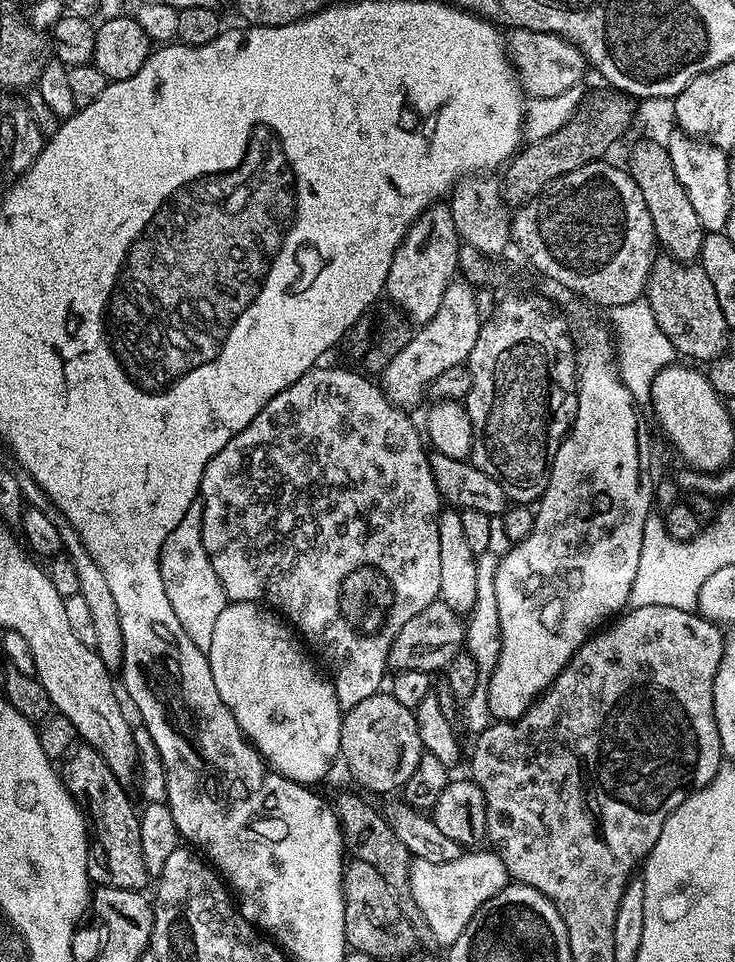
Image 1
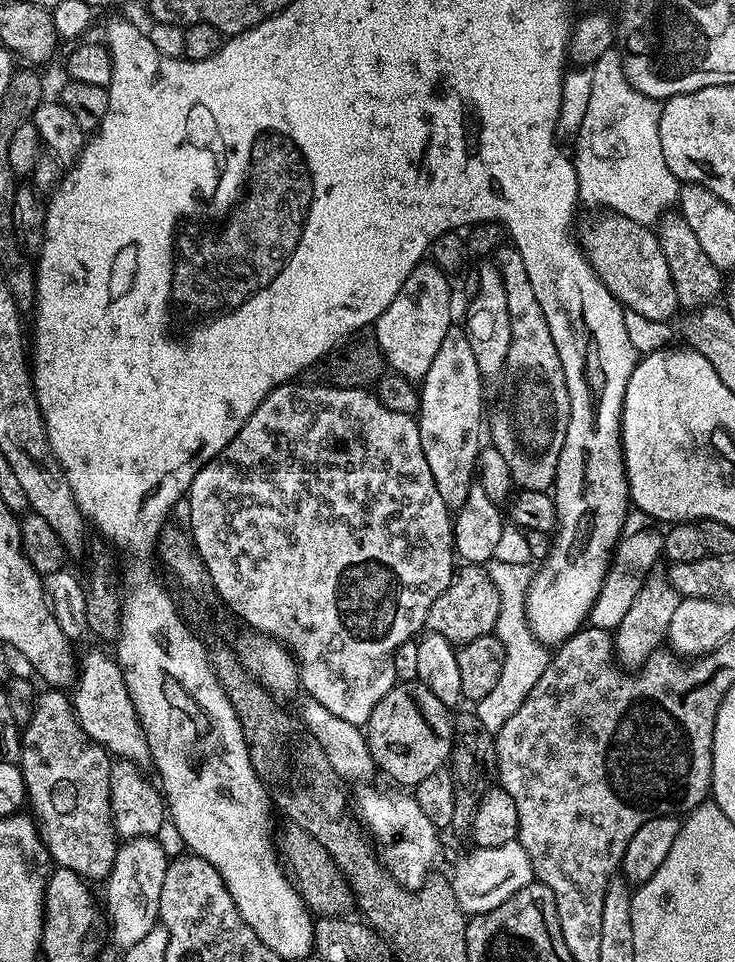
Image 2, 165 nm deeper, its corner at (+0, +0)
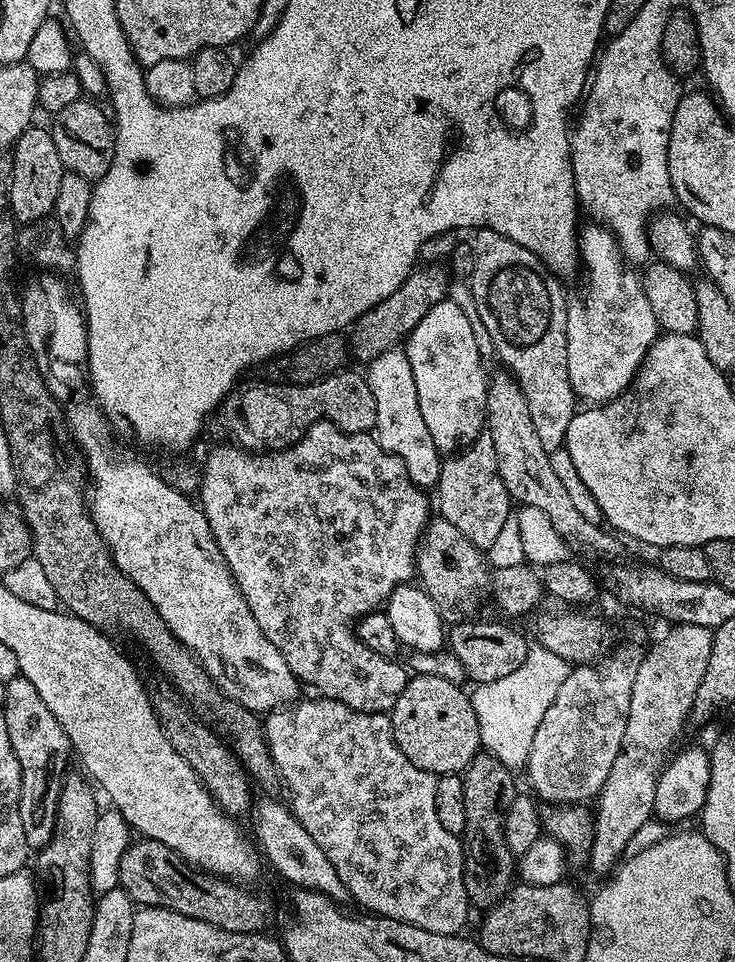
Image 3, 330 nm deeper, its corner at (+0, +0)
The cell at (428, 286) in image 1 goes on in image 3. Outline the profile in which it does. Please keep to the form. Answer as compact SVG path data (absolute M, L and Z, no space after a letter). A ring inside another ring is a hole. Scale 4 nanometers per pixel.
M395 346L379 354L366 364L366 377L376 407L377 422L374 429L376 441L380 443L382 450L399 458L402 466L406 466L406 474L410 474L410 478L419 488L435 489L440 477L442 453L430 438L429 427L422 418L414 371L411 370L405 349Z

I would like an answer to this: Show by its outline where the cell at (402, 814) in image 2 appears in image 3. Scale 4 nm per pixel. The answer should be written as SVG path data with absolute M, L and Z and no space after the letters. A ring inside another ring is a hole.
M301 699L299 702L293 703L291 706L277 708L275 712L267 713L266 719L263 721L264 737L268 743L268 749L272 755L272 761L276 767L276 775L282 781L284 780L284 788L288 791L287 803L290 805L290 811L295 816L296 821L306 830L306 834L310 834L310 838L314 838L314 842L318 842L318 846L322 846L322 854L326 854L326 858L330 860L334 866L334 870L338 874L338 878L344 884L345 893L349 897L353 896L358 903L361 904L361 909L367 910L369 913L377 916L389 916L392 920L401 920L407 924L418 926L422 930L430 930L434 934L446 934L447 936L455 936L461 931L460 928L468 920L468 912L470 913L470 905L468 895L466 894L466 886L464 885L464 845L460 836L450 834L450 830L442 827L442 822L438 822L438 810L436 809L436 782L437 777L433 773L422 770L418 766L414 766L414 762L410 762L410 758L406 758L406 754L402 754L402 750L396 744L394 738L394 730L392 729L391 715L383 712L359 712L358 710L350 710L348 706L338 703L334 700L319 699Z

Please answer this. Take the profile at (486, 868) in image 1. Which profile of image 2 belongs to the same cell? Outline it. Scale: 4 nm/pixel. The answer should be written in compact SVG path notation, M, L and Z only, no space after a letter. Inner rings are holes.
M519 839L506 842L506 846L493 848L473 847L456 864L456 869L450 872L450 883L454 890L454 898L460 903L460 908L466 914L479 914L494 910L494 906L502 906L506 898L518 894L534 877L530 858L521 846Z

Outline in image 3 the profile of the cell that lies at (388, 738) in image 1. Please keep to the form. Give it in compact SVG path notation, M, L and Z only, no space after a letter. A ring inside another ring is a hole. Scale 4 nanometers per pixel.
M416 674L408 679L390 710L394 738L402 754L437 777L463 773L481 751L472 697L460 687L454 680Z

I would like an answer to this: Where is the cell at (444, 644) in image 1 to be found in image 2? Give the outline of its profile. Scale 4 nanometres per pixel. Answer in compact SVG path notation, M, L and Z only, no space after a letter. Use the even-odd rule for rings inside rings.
M464 564L453 571L450 586L434 598L434 606L428 611L427 631L442 634L442 638L457 646L482 638L495 629L499 605L498 590L487 571L479 564Z

